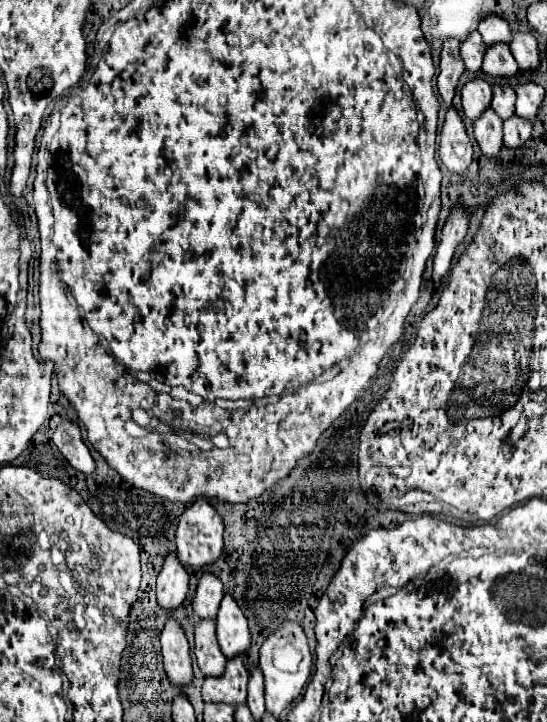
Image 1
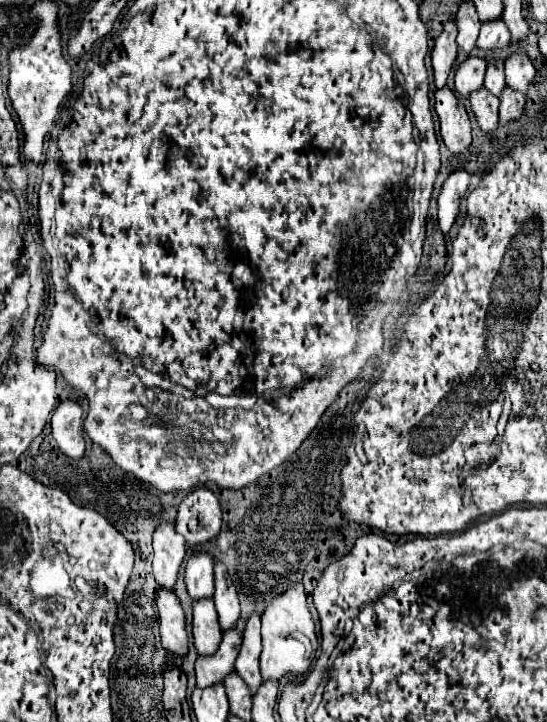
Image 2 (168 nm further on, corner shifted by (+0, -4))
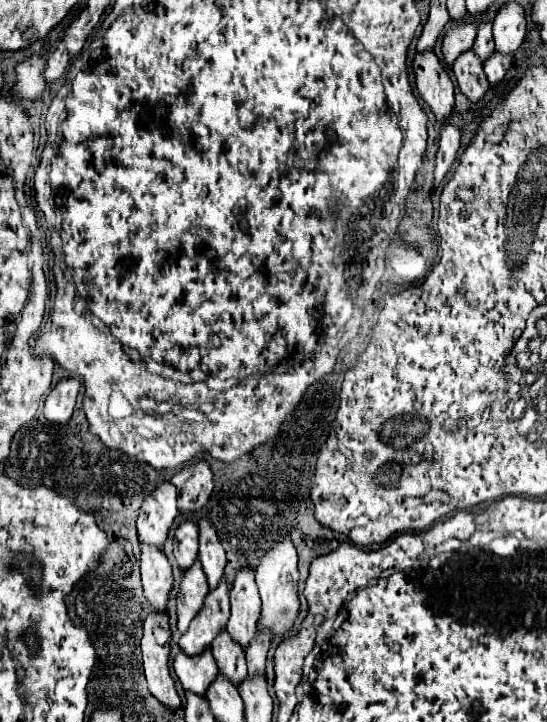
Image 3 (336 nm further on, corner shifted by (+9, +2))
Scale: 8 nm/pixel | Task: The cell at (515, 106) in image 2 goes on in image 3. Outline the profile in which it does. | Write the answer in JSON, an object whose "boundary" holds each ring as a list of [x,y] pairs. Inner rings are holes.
{"boundary":[[[493,51],[493,55],[489,55],[489,59],[485,59],[485,73],[489,77],[489,83],[495,85],[503,79],[503,75],[507,73],[511,65],[511,55],[501,55],[499,51]]]}

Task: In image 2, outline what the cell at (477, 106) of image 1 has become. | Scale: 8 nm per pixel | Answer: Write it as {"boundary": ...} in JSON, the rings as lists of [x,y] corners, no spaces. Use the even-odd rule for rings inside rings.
{"boundary":[[[468,57],[456,71],[456,91],[462,93],[464,97],[470,97],[474,89],[480,89],[484,85],[486,77],[486,61],[480,57]]]}

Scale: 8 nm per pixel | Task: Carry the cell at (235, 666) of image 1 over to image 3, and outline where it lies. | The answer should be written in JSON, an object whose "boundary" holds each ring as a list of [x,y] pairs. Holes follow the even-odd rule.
{"boundary":[[[223,577],[221,583],[207,593],[205,607],[201,607],[201,611],[193,617],[193,623],[189,623],[187,631],[181,635],[179,647],[187,655],[199,655],[209,647],[217,631],[221,631],[227,621],[229,621],[229,583],[227,577]]]}

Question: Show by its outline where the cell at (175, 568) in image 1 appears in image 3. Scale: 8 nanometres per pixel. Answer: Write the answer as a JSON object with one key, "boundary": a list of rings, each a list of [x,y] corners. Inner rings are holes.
{"boundary":[[[159,483],[143,501],[137,517],[139,539],[147,545],[163,547],[169,527],[177,517],[177,489],[173,483]]]}

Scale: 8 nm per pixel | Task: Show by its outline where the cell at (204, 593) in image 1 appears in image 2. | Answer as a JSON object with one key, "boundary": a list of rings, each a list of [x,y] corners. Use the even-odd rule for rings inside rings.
{"boundary":[[[194,555],[186,565],[186,587],[192,601],[214,597],[214,561],[210,555]]]}

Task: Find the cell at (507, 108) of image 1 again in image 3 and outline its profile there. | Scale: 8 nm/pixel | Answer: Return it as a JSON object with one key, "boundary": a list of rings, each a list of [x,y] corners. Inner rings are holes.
{"boundary":[[[483,21],[479,27],[477,27],[477,37],[475,37],[475,45],[473,49],[477,51],[477,55],[481,59],[487,59],[493,49],[495,49],[495,43],[493,43],[493,31],[491,31],[491,21]]]}

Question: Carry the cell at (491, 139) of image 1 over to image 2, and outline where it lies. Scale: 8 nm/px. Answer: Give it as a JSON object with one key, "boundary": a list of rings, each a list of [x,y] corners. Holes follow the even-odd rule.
{"boundary":[[[484,87],[470,95],[470,107],[476,115],[476,121],[484,133],[490,133],[498,127],[498,97],[494,97]]]}

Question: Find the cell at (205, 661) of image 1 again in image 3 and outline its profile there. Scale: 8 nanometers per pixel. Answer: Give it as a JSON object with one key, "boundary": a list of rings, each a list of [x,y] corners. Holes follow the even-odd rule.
{"boundary":[[[197,559],[197,563],[193,563],[189,571],[183,571],[181,589],[177,593],[177,627],[181,633],[187,631],[191,619],[203,607],[203,599],[207,591],[209,591],[209,585],[201,569],[201,563]]]}

